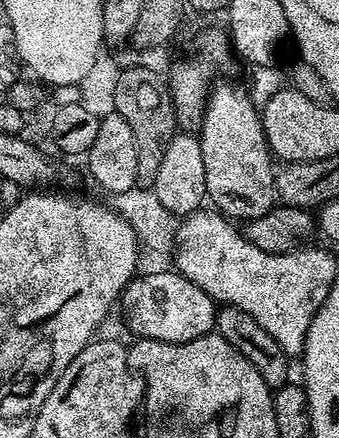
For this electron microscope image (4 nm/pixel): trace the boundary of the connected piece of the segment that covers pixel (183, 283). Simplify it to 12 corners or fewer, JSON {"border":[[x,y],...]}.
{"border":[[175,270],[137,275],[120,307],[135,337],[185,344],[218,306]]}

